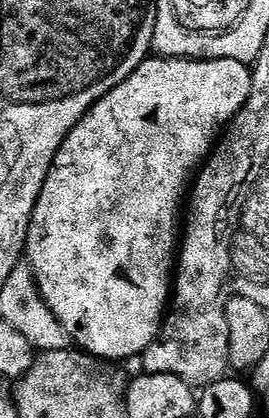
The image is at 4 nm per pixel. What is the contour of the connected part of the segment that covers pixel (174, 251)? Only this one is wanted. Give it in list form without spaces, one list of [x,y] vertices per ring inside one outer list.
[[[149,57],[144,60],[142,65],[138,65],[138,69],[134,73],[130,73],[130,77],[126,77],[126,81],[122,81],[122,85],[115,87],[111,93],[106,97],[99,99],[99,101],[91,107],[87,113],[84,114],[84,118],[78,121],[76,128],[68,134],[63,145],[57,149],[56,156],[52,162],[52,168],[46,177],[46,181],[42,185],[42,193],[38,197],[36,208],[32,214],[32,220],[30,221],[28,245],[26,248],[26,262],[28,266],[32,268],[32,275],[36,279],[36,287],[40,291],[40,296],[46,301],[46,305],[50,305],[54,317],[58,317],[58,321],[62,325],[62,329],[67,333],[69,340],[71,340],[79,350],[86,351],[90,355],[95,355],[98,359],[106,359],[109,361],[121,361],[120,359],[132,359],[134,357],[136,359],[137,357],[142,356],[147,348],[159,337],[160,329],[164,324],[166,312],[170,307],[170,296],[174,291],[174,268],[178,263],[178,232],[182,227],[182,208],[185,206],[186,196],[189,194],[190,188],[193,186],[200,168],[204,166],[208,156],[212,154],[218,142],[218,136],[229,126],[229,124],[231,124],[232,120],[236,118],[236,114],[243,109],[251,92],[252,67],[247,63],[230,61],[229,59],[169,59],[167,57]]]

